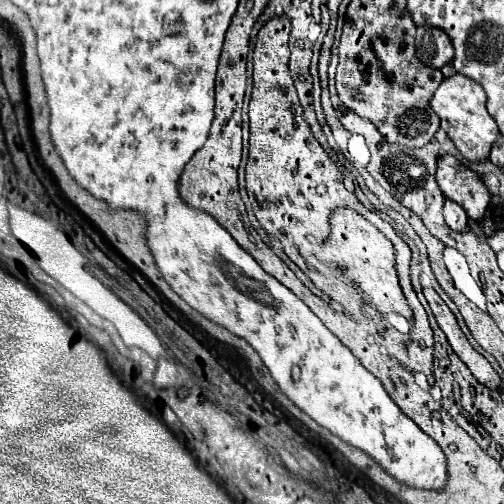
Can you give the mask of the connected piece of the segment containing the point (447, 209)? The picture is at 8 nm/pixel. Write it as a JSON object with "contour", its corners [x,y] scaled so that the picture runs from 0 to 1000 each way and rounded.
{"contour":[[[901,397],[881,401],[881,433],[885,433],[885,444],[905,460],[921,460],[929,448],[929,429],[921,413]]]}

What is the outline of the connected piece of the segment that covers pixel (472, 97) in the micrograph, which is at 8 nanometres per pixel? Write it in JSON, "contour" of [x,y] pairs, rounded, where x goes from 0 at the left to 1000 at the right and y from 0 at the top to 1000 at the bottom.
{"contour":[[[901,147],[877,159],[877,167],[869,171],[869,179],[853,198],[853,214],[873,234],[873,254],[889,266],[889,274],[905,286],[905,294],[929,321],[968,317],[976,286],[988,274],[984,242],[976,238],[976,230],[968,230],[968,218],[964,218],[964,194],[968,190],[960,175],[952,175],[952,167],[925,155],[921,147]]]}

